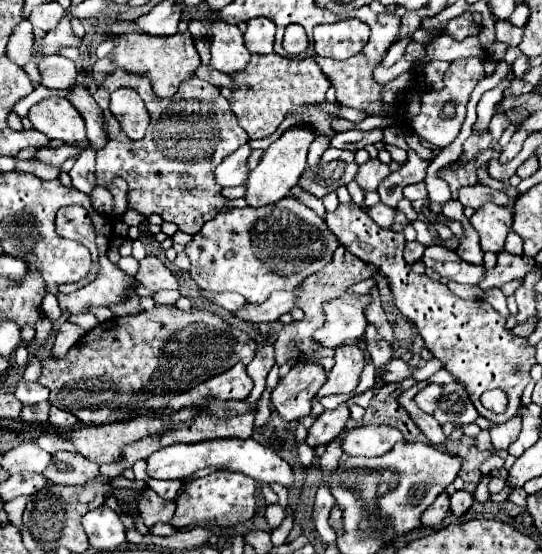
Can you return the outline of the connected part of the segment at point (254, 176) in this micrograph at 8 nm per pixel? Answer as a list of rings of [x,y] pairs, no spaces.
[[[294,126],[290,130],[286,130],[268,150],[264,150],[262,160],[258,162],[256,170],[248,172],[248,178],[244,182],[246,186],[246,202],[250,208],[260,208],[266,204],[274,204],[278,200],[282,200],[284,196],[288,196],[288,192],[296,186],[296,180],[300,178],[300,174],[306,168],[306,154],[308,154],[308,146],[314,140],[314,132],[308,126]]]

